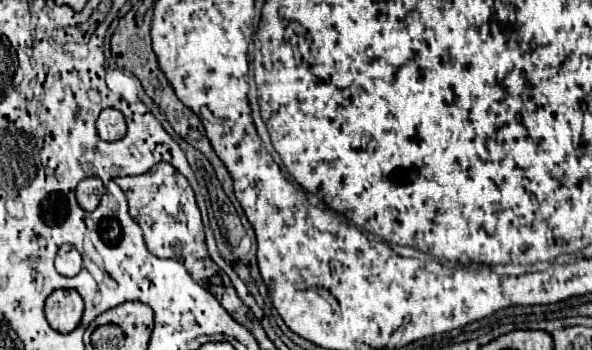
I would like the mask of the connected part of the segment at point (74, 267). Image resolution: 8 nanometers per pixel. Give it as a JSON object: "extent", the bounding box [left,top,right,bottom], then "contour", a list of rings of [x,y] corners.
{"extent":[56,245,82,277],"contour":[[[62,245],[56,253],[56,271],[64,277],[74,277],[82,269],[82,255],[74,245]]]}

